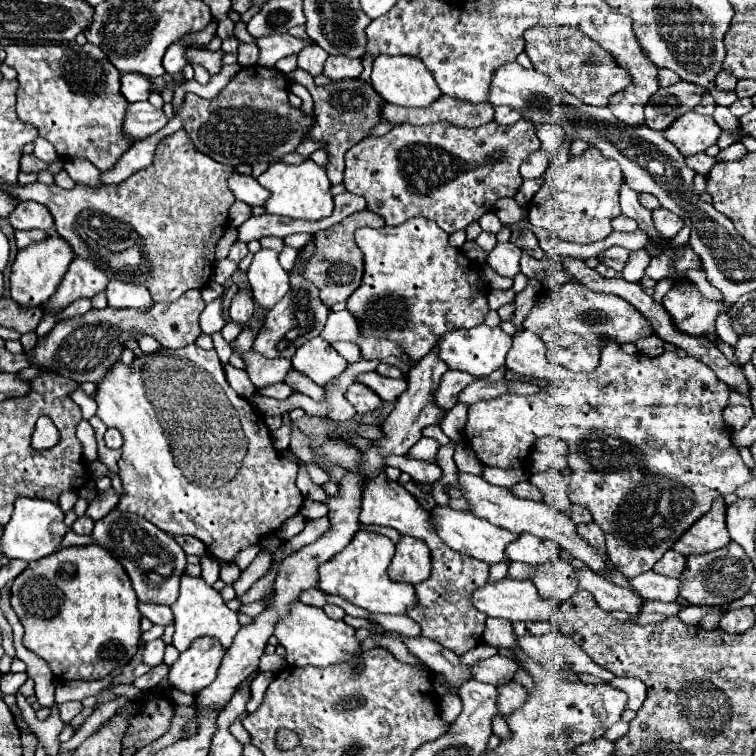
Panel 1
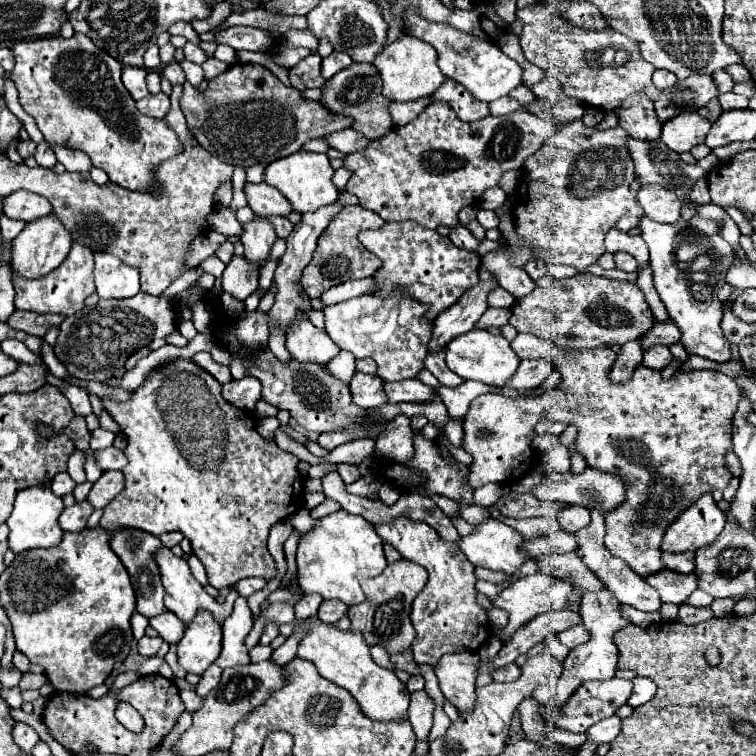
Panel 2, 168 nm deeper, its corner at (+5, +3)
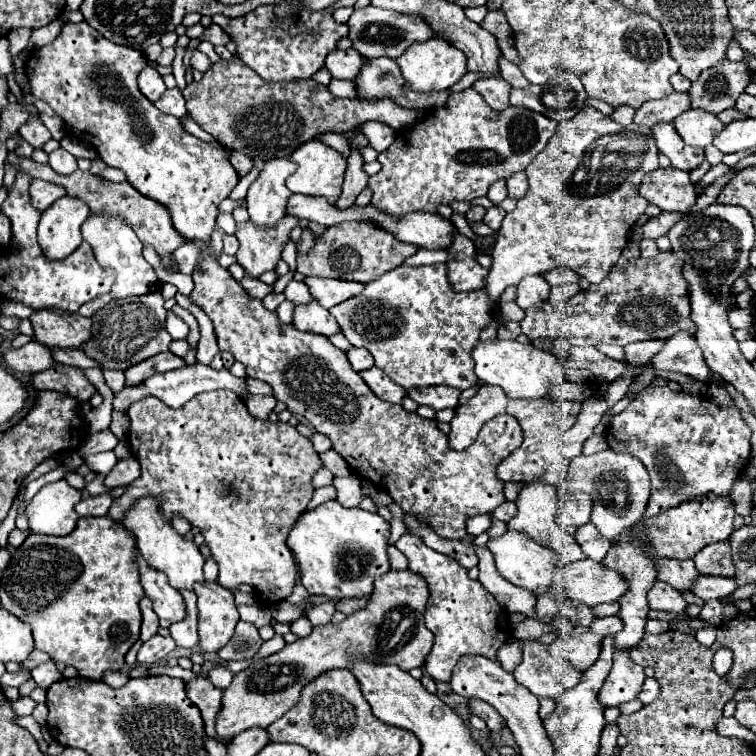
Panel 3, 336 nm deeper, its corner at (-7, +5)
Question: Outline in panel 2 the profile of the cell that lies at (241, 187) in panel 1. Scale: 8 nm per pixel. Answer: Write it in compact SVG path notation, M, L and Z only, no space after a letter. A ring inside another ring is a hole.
M266 182L246 184L244 190L248 196L248 206L258 216L288 216L292 212L290 202Z

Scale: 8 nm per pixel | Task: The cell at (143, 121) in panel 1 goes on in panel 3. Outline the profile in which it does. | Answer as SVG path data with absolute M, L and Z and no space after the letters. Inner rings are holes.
M178 88L166 90L166 92L154 102L154 106L156 106L160 112L172 114L172 116L178 116L178 118L182 118L182 116L186 114L186 104L184 104L184 98L182 98L182 94L180 94Z

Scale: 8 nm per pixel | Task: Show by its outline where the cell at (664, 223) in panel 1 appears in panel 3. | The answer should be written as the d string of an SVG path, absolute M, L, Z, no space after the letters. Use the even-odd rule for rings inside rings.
M658 168L644 176L640 184L640 196L664 212L690 212L696 204L694 184L688 172L676 168Z

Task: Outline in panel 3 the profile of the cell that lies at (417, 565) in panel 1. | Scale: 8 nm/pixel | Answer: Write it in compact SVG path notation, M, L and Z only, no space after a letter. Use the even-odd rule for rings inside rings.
M388 570L386 574L378 576L374 580L374 592L364 610L348 616L340 624L316 626L310 636L298 638L294 644L286 644L280 652L256 660L246 670L236 674L232 684L222 694L222 708L216 716L216 736L230 740L248 728L266 728L284 716L296 704L300 690L308 680L332 668L348 668L348 654L354 642L356 652L366 656L366 660L378 664L396 664L402 670L422 666L434 644L434 636L424 624L426 600L428 584L422 574L412 570Z

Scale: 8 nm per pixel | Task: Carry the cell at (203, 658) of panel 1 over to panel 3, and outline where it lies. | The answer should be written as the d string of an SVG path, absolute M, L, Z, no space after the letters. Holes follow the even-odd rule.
M196 584L198 596L198 650L202 654L218 652L228 644L240 620L234 596L220 584Z

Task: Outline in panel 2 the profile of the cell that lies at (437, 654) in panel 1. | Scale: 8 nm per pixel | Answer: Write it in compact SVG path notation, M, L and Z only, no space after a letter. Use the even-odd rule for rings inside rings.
M460 652L460 654L446 654L436 668L438 684L446 700L456 706L458 712L474 710L476 702L476 662L480 660L478 654Z

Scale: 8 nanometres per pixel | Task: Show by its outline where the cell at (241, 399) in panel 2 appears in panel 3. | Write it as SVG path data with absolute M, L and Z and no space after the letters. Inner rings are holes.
M192 364L192 366L180 368L180 370L172 370L172 372L164 372L164 374L154 374L152 378L148 378L146 382L138 384L138 386L126 386L124 390L120 390L120 392L114 396L114 410L128 410L130 404L134 404L134 402L138 402L138 400L144 400L146 396L156 396L156 398L160 398L162 402L166 402L168 406L180 408L182 404L186 404L186 402L188 402L190 398L194 398L196 394L208 392L208 390L218 390L218 388L232 390L232 392L236 392L242 400L246 400L246 398L250 396L248 384L246 384L244 378L236 378L236 376L230 374L228 370L214 370L214 368L204 366L204 364Z

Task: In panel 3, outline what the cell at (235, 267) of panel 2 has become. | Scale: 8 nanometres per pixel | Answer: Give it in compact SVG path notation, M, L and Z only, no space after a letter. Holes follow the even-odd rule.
M286 216L280 224L276 224L276 228L268 230L256 228L252 222L238 224L236 238L240 240L240 250L236 252L236 258L246 276L260 278L264 272L276 268L280 252L294 226L298 226L294 216Z

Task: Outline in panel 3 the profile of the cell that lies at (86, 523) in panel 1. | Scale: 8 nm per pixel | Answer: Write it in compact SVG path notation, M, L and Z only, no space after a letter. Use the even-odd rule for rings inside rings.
M104 492L100 496L90 496L86 494L78 504L76 504L76 512L78 516L106 516L108 508L112 504L112 496L110 492Z

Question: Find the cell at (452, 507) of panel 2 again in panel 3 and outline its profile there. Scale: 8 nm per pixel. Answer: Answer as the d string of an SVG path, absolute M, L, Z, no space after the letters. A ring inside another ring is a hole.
M480 514L480 516L468 518L468 522L466 522L466 530L468 530L468 534L474 534L474 536L478 536L478 534L486 532L486 530L490 528L490 524L492 524L492 520L490 520L490 514Z

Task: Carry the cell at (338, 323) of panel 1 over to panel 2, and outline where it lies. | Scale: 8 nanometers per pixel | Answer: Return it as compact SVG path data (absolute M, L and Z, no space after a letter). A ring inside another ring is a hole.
M396 288L390 296L382 298L376 294L364 294L324 308L324 324L328 336L342 348L352 352L356 358L370 356L376 362L376 374L386 382L400 382L416 378L424 370L424 358L428 354L428 342L432 334L432 322L424 318L428 306L402 296Z

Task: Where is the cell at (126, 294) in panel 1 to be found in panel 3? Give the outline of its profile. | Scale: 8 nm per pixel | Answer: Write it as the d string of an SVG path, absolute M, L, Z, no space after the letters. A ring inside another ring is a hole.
M90 216L86 220L86 224L82 224L82 236L88 244L92 244L100 266L110 268L116 274L116 280L110 290L112 298L128 298L132 294L136 294L136 296L148 294L158 284L154 268L142 256L142 242L134 234L134 230L124 224L124 220L110 220L106 216Z

